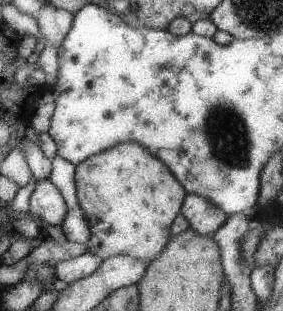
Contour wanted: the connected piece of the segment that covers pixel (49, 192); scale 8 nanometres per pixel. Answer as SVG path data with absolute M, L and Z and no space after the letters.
M49 179L38 180L30 193L29 210L35 219L49 225L61 225L66 212L64 201Z

